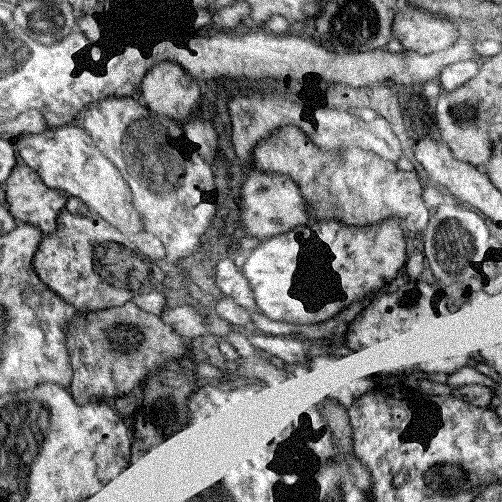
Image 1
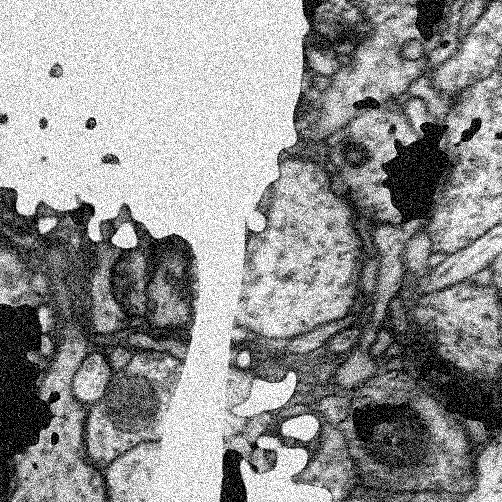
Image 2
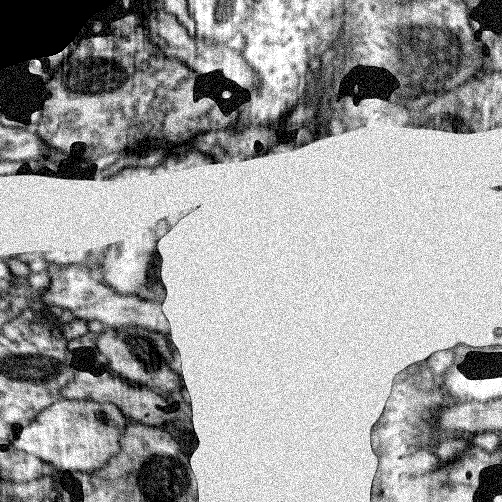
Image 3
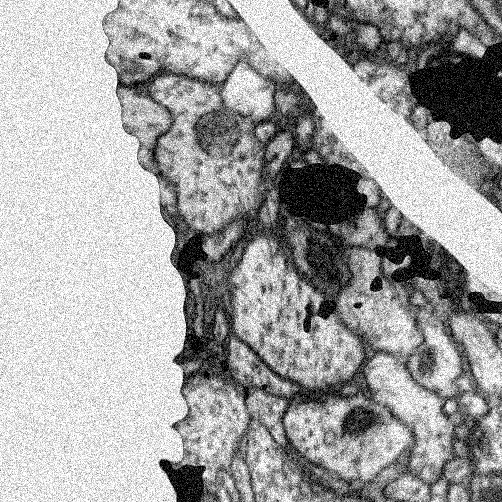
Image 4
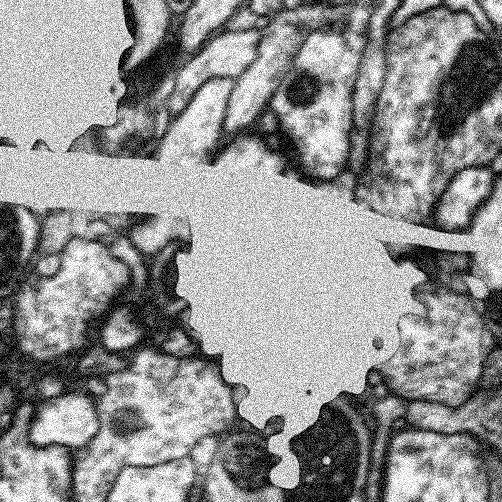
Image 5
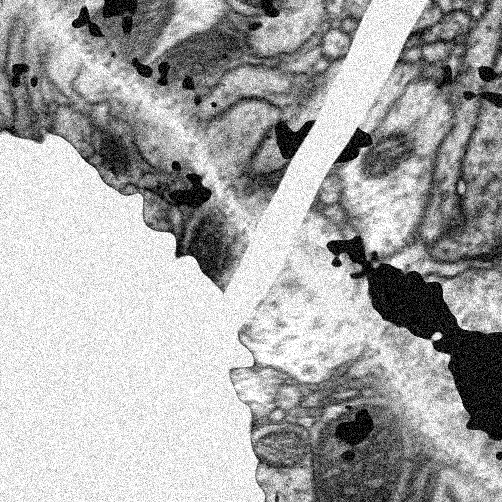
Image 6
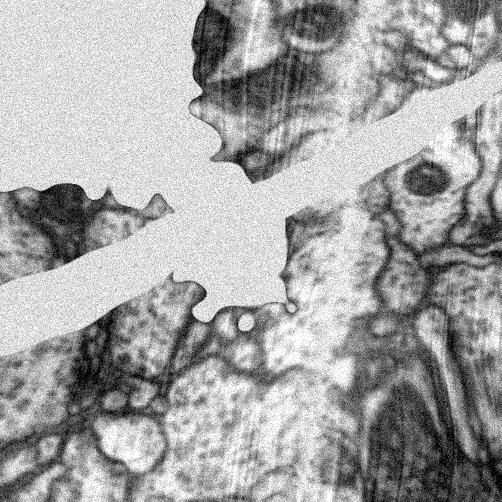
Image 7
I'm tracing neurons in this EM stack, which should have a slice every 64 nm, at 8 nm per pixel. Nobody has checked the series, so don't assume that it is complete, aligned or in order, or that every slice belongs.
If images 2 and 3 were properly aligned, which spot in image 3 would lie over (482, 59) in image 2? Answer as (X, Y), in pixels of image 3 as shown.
(28, 142)

